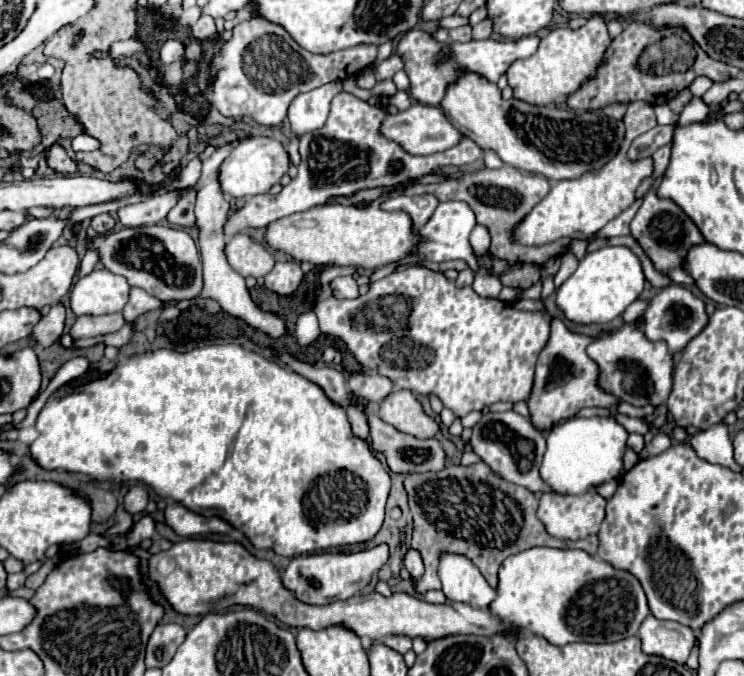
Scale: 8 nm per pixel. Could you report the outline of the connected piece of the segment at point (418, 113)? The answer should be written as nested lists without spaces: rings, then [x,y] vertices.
[[[414,103],[410,109],[396,113],[396,115],[388,113],[384,123],[380,125],[380,133],[386,139],[400,143],[400,147],[404,147],[404,151],[408,151],[410,155],[440,153],[440,151],[454,147],[462,139],[460,131],[456,131],[456,127],[446,119],[446,115],[440,111],[440,107],[430,107],[430,105],[420,105],[420,103]]]

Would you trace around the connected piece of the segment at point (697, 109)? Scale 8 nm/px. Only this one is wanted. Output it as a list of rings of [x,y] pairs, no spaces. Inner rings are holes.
[[[694,97],[686,107],[684,111],[680,113],[680,125],[688,125],[688,123],[694,123],[694,121],[702,121],[710,115],[708,111],[708,105],[700,99],[700,97]]]

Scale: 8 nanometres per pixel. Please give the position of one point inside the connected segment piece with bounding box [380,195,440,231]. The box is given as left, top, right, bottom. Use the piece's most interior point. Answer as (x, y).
(420, 207)

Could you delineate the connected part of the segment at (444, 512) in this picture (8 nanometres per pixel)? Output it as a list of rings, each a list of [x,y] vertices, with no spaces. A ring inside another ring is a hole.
[[[474,463],[468,467],[450,465],[448,471],[408,475],[404,487],[408,491],[410,511],[414,517],[410,549],[420,553],[426,567],[424,577],[414,585],[418,593],[440,589],[440,579],[436,575],[436,557],[440,551],[470,557],[492,587],[496,587],[500,563],[506,557],[530,547],[540,545],[556,549],[582,549],[588,555],[598,551],[598,537],[586,537],[578,541],[560,541],[550,537],[536,517],[538,499],[526,487],[500,479],[484,463]]]

